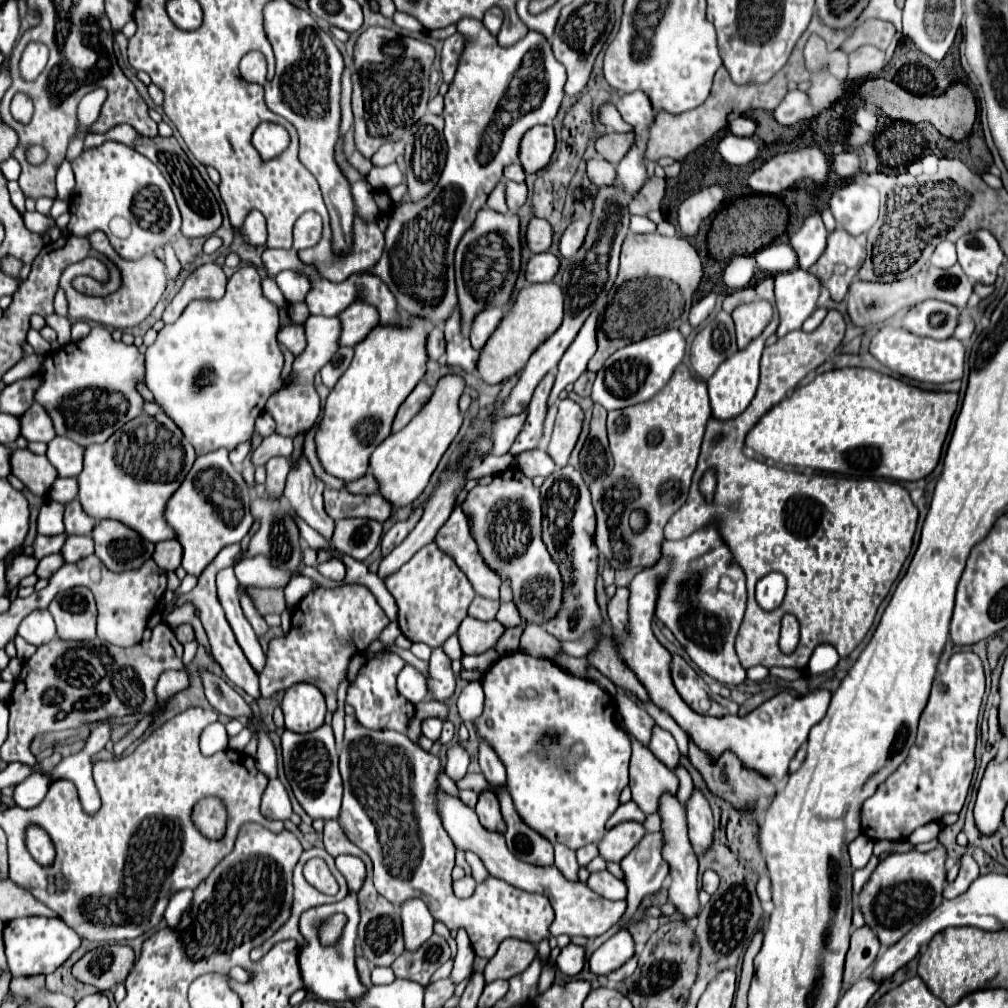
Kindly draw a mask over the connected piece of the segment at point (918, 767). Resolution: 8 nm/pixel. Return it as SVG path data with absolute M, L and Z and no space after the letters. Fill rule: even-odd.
M958 652L950 658L948 668L936 674L932 682L932 692L928 704L920 716L918 738L908 754L908 760L892 772L886 782L878 786L874 796L870 796L862 806L862 834L870 840L906 840L918 826L940 820L946 812L960 812L970 788L974 772L974 746L978 736L978 716L984 696L984 666L974 652Z

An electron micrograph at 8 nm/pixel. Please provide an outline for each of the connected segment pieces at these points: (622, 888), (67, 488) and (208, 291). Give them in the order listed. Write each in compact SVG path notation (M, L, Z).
M608 870L602 872L592 872L588 878L588 886L598 892L602 898L608 900L624 900L626 898L626 884L618 880L614 874Z
M58 478L50 488L50 498L62 504L70 504L78 498L78 480L76 478Z
M202 264L198 266L186 280L180 292L164 310L162 320L166 324L176 322L184 308L196 298L222 298L226 292L226 274L218 264Z

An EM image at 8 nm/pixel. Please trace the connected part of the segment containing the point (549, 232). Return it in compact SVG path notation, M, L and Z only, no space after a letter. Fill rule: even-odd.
M532 218L530 226L528 226L528 246L532 252L548 252L552 246L552 238L554 238L554 230L550 226L550 222L542 220L542 218Z

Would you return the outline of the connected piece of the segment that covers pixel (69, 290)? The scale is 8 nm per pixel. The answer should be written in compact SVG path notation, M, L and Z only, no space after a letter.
M94 232L92 234L92 248L104 254L108 260L112 260L120 272L122 272L122 286L108 294L106 298L90 298L82 292L73 288L72 284L62 286L62 289L68 294L68 318L70 320L86 320L90 323L98 323L111 329L126 330L138 326L158 304L166 290L166 272L164 272L164 262L158 260L154 254L144 256L142 260L122 260L114 248L110 248L110 242L104 232Z

